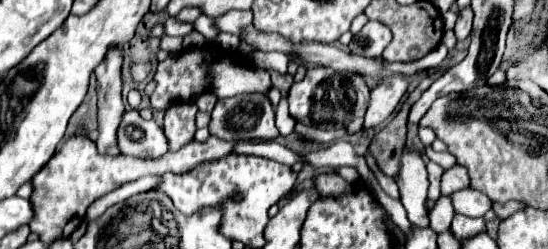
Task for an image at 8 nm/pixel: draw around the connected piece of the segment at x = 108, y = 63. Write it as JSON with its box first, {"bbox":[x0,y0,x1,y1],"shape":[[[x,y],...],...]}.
{"bbox":[96,47,124,155],"shape":[[[110,47],[106,59],[96,67],[98,77],[98,129],[100,137],[96,141],[98,153],[102,155],[118,155],[116,147],[116,129],[120,125],[120,117],[124,111],[122,103],[122,49]]]}

